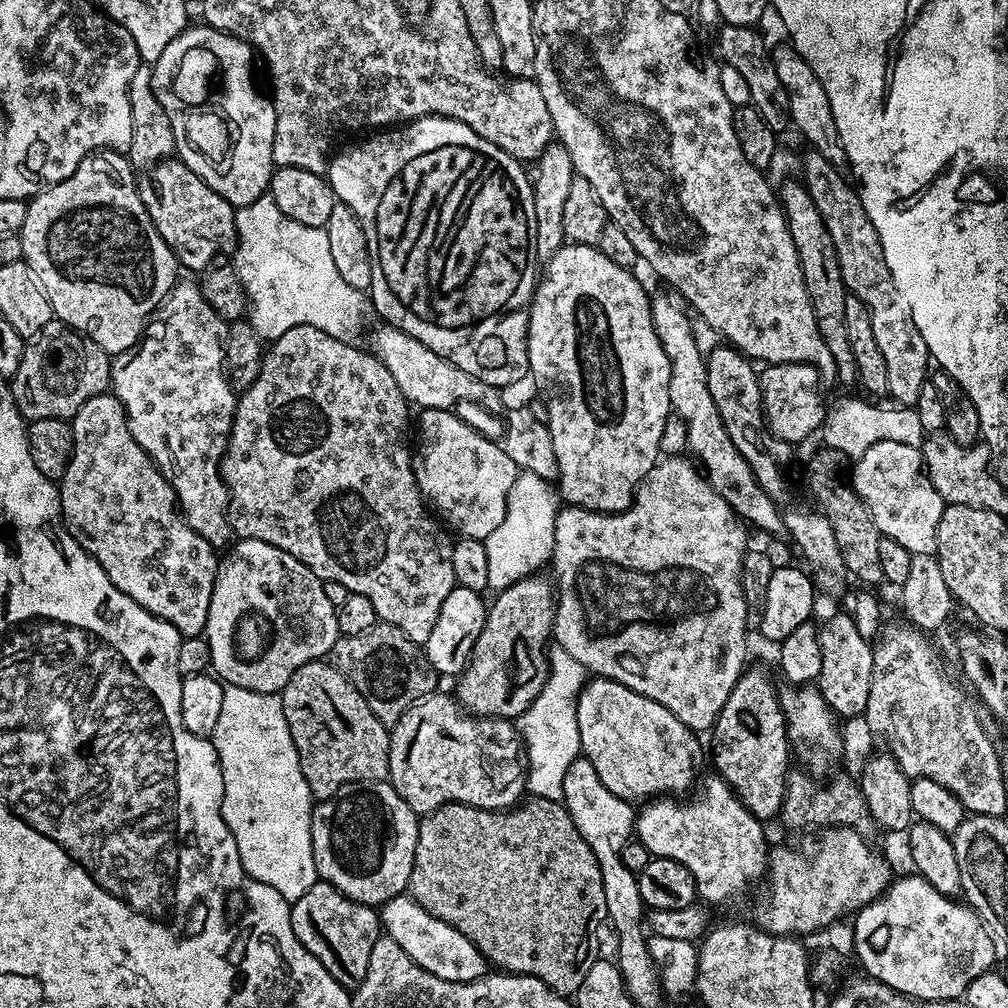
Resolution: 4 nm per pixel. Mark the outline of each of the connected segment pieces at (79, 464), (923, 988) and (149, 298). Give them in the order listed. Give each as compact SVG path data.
M105 394L90 398L77 410L70 423L74 434L74 454L70 458L70 466L66 470L66 474L58 482L60 515L67 535L73 536L100 563L102 570L106 570L115 591L129 596L131 600L138 602L138 606L142 606L150 614L170 622L170 626L174 626L180 631L181 637L201 635L210 614L210 598L214 594L214 582L216 581L216 569L218 567L217 549L213 548L210 542L206 542L206 538L202 538L202 534L198 534L198 530L191 528L187 520L184 519L181 509L178 507L174 490L168 485L168 480L163 472L149 458L146 450L142 450L142 446L138 446L134 434L130 434L128 415L124 413L124 408L120 405L120 399L117 396Z
M909 874L897 879L888 885L887 892L883 896L879 896L873 904L868 904L855 913L856 929L852 932L852 944L856 947L856 956L860 959L860 964L865 968L867 975L874 980L881 980L886 986L893 988L895 992L902 992L906 996L912 997L917 1002L927 1002L930 1000L955 1000L963 997L964 991L970 986L970 982L974 978L978 978L978 974L993 971L996 960L996 952L998 953L998 945L988 932L988 927L980 920L980 915L972 911L967 903L961 902L959 899L951 896L943 896L938 894L938 890L934 890L934 886L930 886L930 882L926 882L921 876Z
M93 152L70 178L31 197L26 222L18 235L24 260L38 274L50 298L53 317L73 332L88 336L109 354L124 352L136 344L152 313L178 283L176 253L158 234L150 214L146 214L134 165L122 152Z

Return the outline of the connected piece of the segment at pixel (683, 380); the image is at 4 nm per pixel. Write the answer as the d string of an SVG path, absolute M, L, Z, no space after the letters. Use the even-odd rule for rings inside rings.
M664 292L657 295L655 293L650 298L651 320L654 322L655 333L662 342L666 356L670 359L670 400L673 413L685 422L687 449L699 464L711 488L721 494L739 518L753 529L756 527L772 536L784 536L787 531L777 501L772 500L762 490L762 486L758 485L758 480L754 478L749 464L731 441L721 414L714 405L706 382L705 357L698 350L695 342L691 315L683 303L680 303L671 293Z

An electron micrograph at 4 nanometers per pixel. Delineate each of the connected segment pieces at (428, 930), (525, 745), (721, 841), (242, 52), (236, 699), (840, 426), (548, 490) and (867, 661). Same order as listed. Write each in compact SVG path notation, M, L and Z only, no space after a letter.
M405 894L388 900L379 909L379 913L383 931L394 942L398 942L398 946L402 946L402 950L406 950L406 954L410 954L412 961L418 966L422 966L422 970L426 970L446 982L478 980L489 971L488 961L478 950L478 946L474 946L474 942L470 942L470 938L466 938L466 934L458 934L458 930L454 930L454 926L450 926L446 922L434 918L434 914L422 910L422 906L418 906L418 902L413 900L411 895Z
M559 646L550 652L548 680L542 686L538 698L518 717L518 731L522 737L522 748L526 753L526 788L533 797L563 801L564 779L570 762L581 755L576 699L584 689L586 670L582 662L570 658Z
M712 774L709 775L710 778L704 784L704 789L701 790L700 793L697 791L695 795L691 798L693 800L688 800L683 804L683 799L680 798L656 798L653 799L651 802L645 803L643 805L644 808L641 810L639 809L638 815L635 817L634 820L634 836L635 839L642 841L646 846L646 850L650 850L653 854L653 857L661 856L662 858L670 858L674 862L678 862L682 866L686 866L686 870L690 870L690 874L694 874L694 882L696 883L696 894L697 897L701 901L704 900L732 900L735 896L740 896L743 894L744 891L747 890L751 884L756 884L765 879L767 870L768 870L768 853L770 851L770 843L768 844L768 840L764 837L764 828L765 825L754 815L750 814L750 810L746 810L746 806L742 806L742 802L736 795L734 794L734 790L731 786L728 785L722 779L721 776Z
M194 24L169 40L151 65L155 96L170 119L177 157L235 208L249 205L265 195L276 168L273 162L276 105L273 97L256 85L252 56L254 60L249 42L205 24Z
M227 685L222 698L222 711L218 717L218 726L213 730L211 737L212 745L216 748L216 753L220 759L220 777L224 783L224 797L222 798L222 818L226 822L228 831L234 834L234 842L238 842L238 858L242 858L244 873L282 894L286 901L297 900L310 890L318 882L316 874L316 863L314 862L314 850L312 849L312 810L314 807L314 797L310 786L306 786L306 778L302 774L300 765L300 752L294 746L294 738L290 734L290 726L286 726L286 714L280 701L279 695L274 692L255 692L246 690L242 686Z
M848 396L836 405L827 409L822 429L823 443L827 447L838 450L845 458L861 456L874 442L879 440L900 440L906 446L920 448L924 443L926 433L918 418L915 407L891 406L892 408L879 408L879 403L871 399L859 400L856 396Z
M520 472L517 475L515 482L510 486L506 502L506 518L502 518L502 526L498 526L494 534L484 539L490 569L489 589L509 588L522 578L539 573L543 569L540 567L543 564L545 567L551 561L556 515L561 507L553 481L543 480L529 472Z
M844 614L844 616L832 616L825 624L819 625L820 630L820 645L822 646L822 666L820 667L820 678L818 681L818 690L822 694L824 701L828 703L828 708L837 717L843 718L843 716L856 716L856 718L863 717L866 710L866 698L870 698L870 682L872 681L872 675L874 674L874 658L872 657L873 645L866 639L862 638L862 634L858 634L858 626L854 626L851 615Z

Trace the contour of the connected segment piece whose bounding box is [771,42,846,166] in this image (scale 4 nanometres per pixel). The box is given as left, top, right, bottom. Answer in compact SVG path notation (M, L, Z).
M784 42L781 48L771 49L774 70L778 70L778 79L786 90L786 98L790 98L791 127L797 128L804 135L807 147L811 151L822 154L826 162L840 166L845 163L846 157L842 138L838 134L838 122L834 122L834 110L830 110L830 98L826 98L826 89L822 82L818 82L818 74L810 70L806 58L798 54L791 43Z

